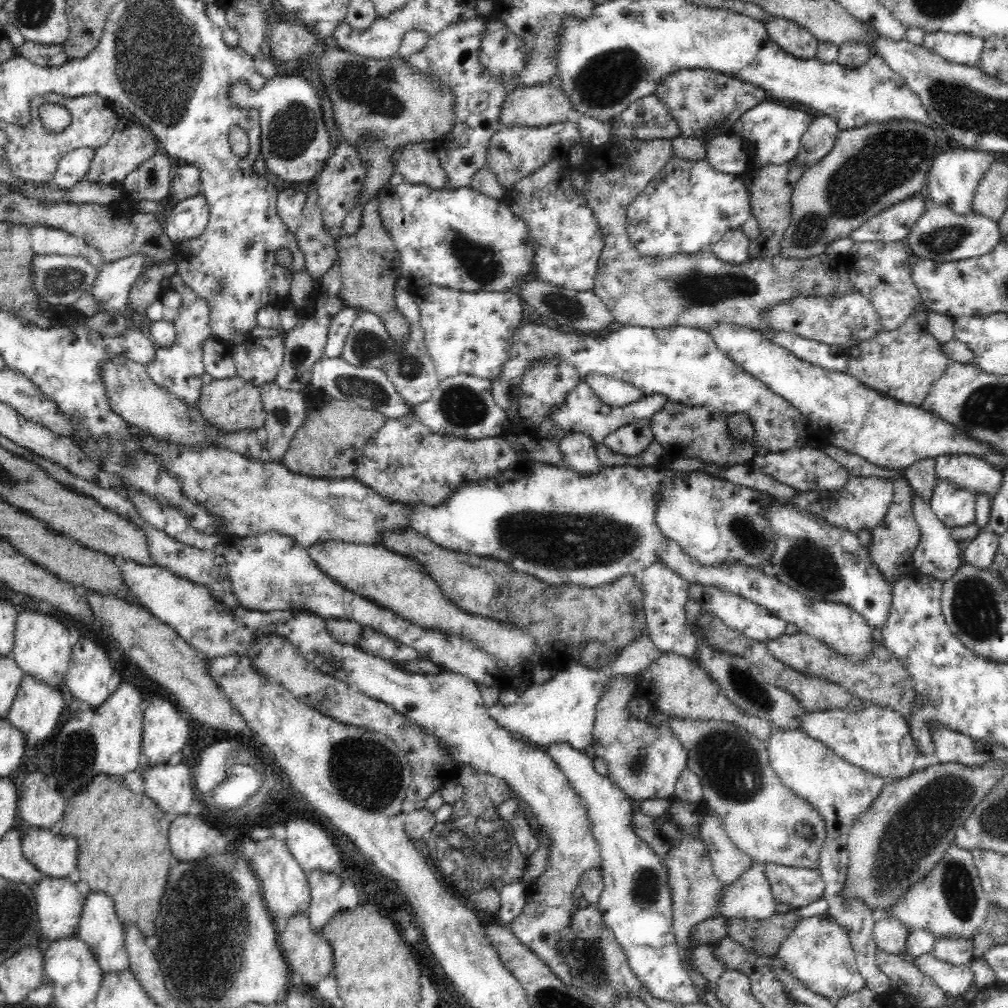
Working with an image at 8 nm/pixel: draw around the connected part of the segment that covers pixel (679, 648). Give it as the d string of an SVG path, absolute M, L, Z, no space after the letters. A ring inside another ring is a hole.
M652 564L639 577L643 591L643 609L646 613L647 630L650 640L661 653L675 653L694 660L696 637L692 635L690 626L686 624L684 606L688 602L688 582L683 576L676 574L666 565Z

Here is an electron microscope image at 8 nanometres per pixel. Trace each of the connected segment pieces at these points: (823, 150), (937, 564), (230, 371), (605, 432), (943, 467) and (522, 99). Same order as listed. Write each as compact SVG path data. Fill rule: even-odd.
M815 115L802 135L796 156L790 161L798 167L816 164L832 150L834 140L840 131L834 119L824 115Z
M911 486L910 491L912 491L910 505L912 505L916 525L920 529L920 540L918 540L916 548L912 550L912 566L914 570L937 578L939 581L944 582L950 580L958 568L963 565L963 560L960 559L960 546L958 546L958 542L951 536L951 528L945 526L933 514L930 501L920 498Z
M211 336L203 342L205 372L213 380L228 379L236 375L236 367L232 361L232 348L230 343L216 341Z
M581 380L571 392L568 392L564 403L559 403L554 409L551 409L549 420L556 429L562 431L562 436L564 433L567 436L570 433L582 433L582 435L589 436L594 443L603 443L611 432L620 427L634 424L638 420L650 420L658 410L661 410L666 401L668 400L664 396L645 396L629 406L612 408L600 402L600 399L593 394L590 386Z
M940 456L935 459L936 476L960 488L988 495L992 502L1003 483L1003 472L976 456Z
M540 82L532 86L514 88L508 92L500 104L498 112L498 125L500 127L510 125L519 127L544 127L558 124L571 119L575 114L568 97L562 94L560 88L554 82Z

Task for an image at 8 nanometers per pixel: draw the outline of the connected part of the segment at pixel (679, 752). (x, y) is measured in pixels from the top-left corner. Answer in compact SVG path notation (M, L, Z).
M617 676L609 684L596 705L593 742L588 751L605 762L609 779L633 803L648 798L668 799L675 794L680 773L688 769L688 751L670 728L648 725L628 711L626 702L634 696L637 684L625 676Z

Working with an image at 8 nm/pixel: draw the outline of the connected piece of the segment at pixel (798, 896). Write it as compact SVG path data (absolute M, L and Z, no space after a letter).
M766 864L765 868L777 904L786 904L796 910L823 899L825 882L818 868L790 868L776 864Z

